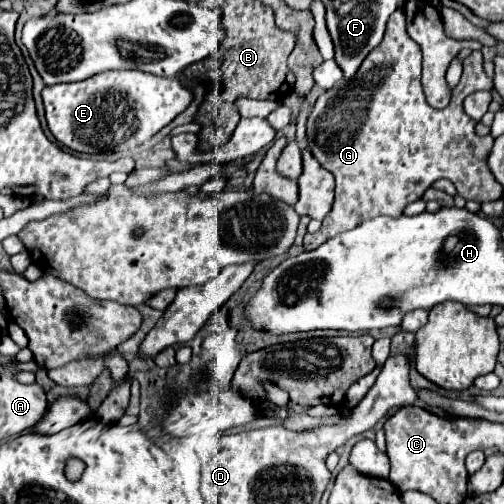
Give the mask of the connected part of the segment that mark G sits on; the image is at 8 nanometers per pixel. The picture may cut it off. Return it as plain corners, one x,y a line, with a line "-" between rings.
395,10
387,20
387,30
381,44
369,52
363,60
357,76
353,76
345,86
339,90
333,88
331,92
323,92
307,120
307,140
311,154
319,160
323,168
327,168
335,176
335,202
331,212
323,220
323,228
315,234
305,234
305,250
319,248
325,240
353,230
361,222
375,218
375,216
401,216
403,208
409,202
421,198
421,194
439,178
447,178
455,184
457,194
465,200
475,202
489,202
499,200
503,196
503,188
495,182
487,166
487,158
493,146
491,136
477,136
475,134
475,120
471,120
463,110
463,100
467,94
477,90
491,90
493,82
487,78
483,70
483,54
481,50
473,50
465,58
465,72
461,82
455,86
455,96
451,104
443,110
431,108
423,98
421,83
422,52
405,30
405,14
403,10

